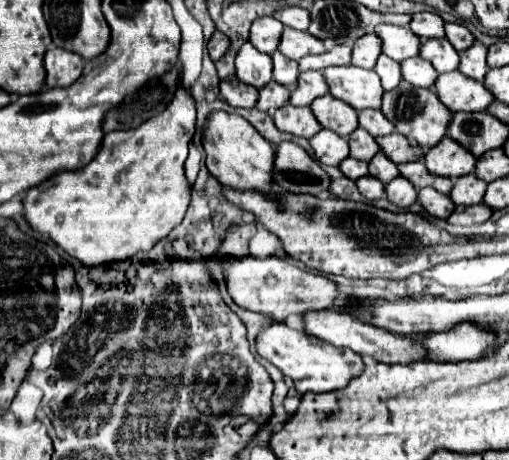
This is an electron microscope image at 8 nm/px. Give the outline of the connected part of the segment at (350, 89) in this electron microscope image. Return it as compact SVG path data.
M332 66L324 70L324 78L328 82L330 94L344 100L358 112L364 108L380 108L382 106L382 84L374 70L362 70L356 66Z

